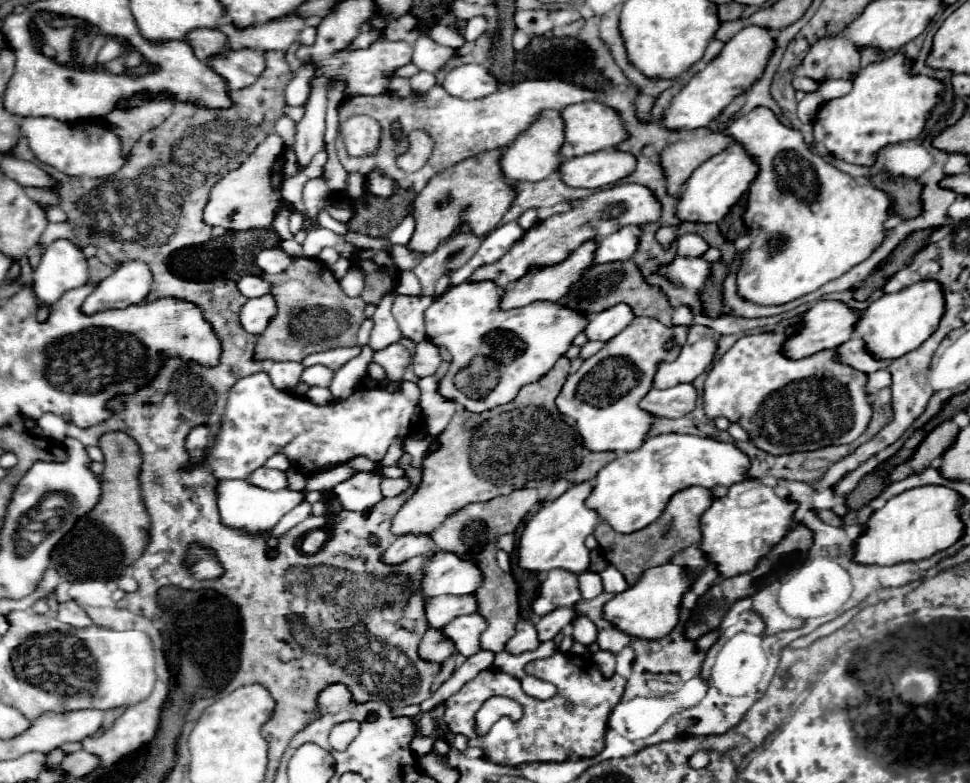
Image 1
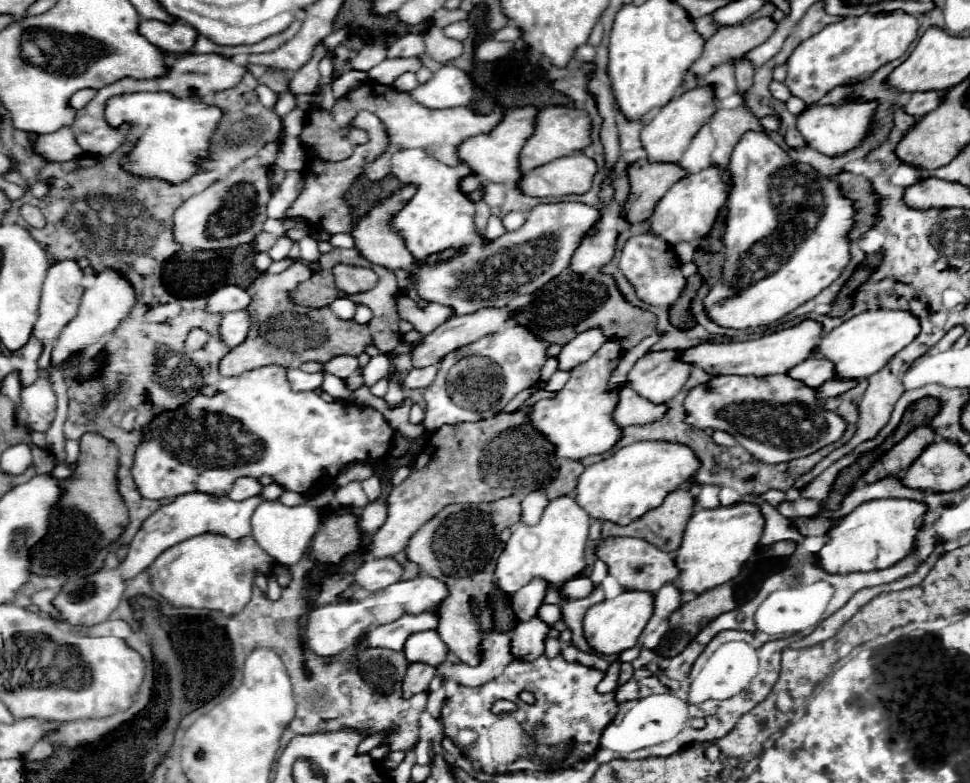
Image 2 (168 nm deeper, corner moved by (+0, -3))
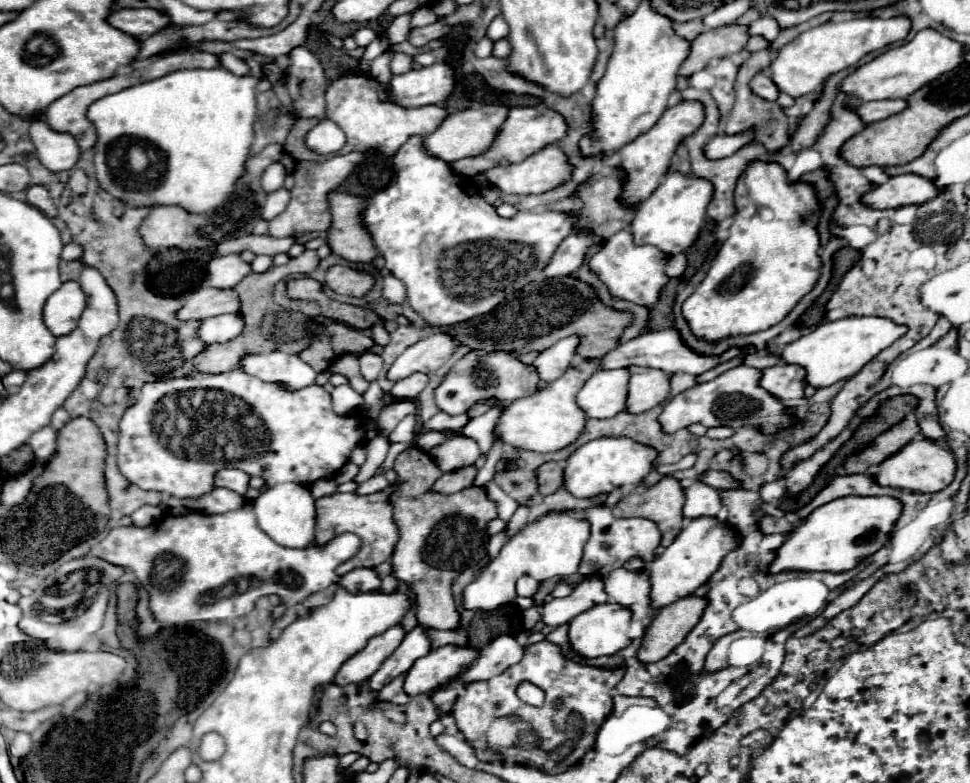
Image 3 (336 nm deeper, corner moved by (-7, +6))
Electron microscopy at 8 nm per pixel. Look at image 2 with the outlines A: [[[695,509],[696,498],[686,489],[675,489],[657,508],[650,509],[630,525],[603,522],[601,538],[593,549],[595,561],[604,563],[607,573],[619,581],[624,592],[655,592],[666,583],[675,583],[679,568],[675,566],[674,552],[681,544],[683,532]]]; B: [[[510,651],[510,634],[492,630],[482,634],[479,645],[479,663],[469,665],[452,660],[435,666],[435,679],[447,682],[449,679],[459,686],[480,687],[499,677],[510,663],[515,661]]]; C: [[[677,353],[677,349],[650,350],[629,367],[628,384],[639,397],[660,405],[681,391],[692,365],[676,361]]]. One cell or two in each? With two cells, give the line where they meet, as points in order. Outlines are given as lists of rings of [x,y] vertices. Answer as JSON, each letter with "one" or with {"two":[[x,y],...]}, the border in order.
{"A":{"two":[[601,537],[610,535],[638,536],[648,540],[665,552],[673,553]]},"B":"one","C":"one"}

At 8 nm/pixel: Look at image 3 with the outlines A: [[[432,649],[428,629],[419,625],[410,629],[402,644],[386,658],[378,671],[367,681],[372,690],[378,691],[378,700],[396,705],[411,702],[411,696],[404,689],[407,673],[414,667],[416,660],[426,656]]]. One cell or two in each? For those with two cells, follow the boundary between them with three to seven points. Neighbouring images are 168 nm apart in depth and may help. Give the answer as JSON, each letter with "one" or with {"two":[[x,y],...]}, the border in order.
{"A":{"two":[[406,673],[396,675],[378,691]]}}

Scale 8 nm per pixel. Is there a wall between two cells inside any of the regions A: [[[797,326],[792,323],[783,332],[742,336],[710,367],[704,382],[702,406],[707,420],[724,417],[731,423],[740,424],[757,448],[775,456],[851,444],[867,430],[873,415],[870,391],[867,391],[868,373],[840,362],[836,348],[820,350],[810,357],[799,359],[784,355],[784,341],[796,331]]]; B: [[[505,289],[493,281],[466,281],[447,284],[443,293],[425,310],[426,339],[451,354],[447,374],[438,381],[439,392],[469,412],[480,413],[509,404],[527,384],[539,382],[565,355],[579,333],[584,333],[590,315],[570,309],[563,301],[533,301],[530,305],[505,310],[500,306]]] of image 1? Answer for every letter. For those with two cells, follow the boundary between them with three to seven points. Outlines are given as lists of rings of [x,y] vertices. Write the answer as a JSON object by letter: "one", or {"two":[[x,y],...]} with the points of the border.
{"A":"one","B":"one"}

